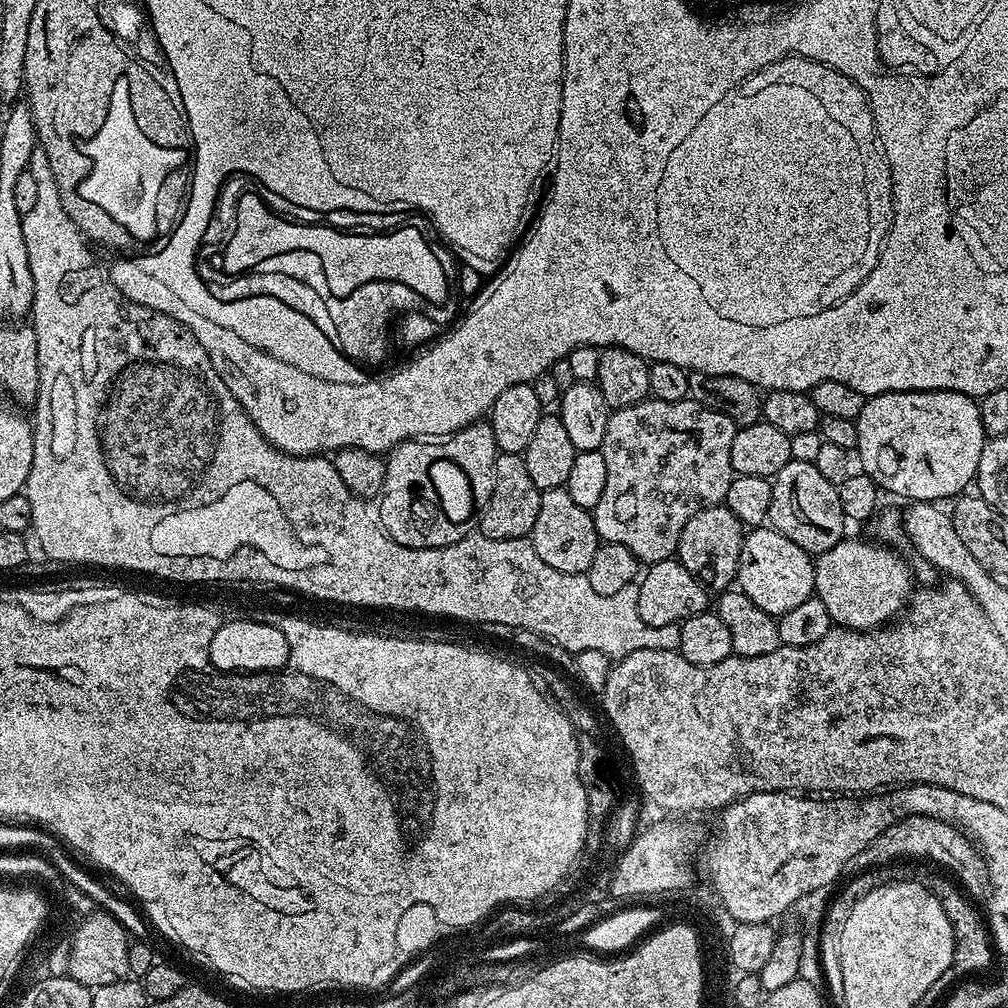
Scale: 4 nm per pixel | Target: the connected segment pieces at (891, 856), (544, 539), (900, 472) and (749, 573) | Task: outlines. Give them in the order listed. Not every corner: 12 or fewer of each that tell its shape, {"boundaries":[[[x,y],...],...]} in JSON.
{"boundaries":[[[929,816],[886,826],[851,867],[857,873],[907,856],[933,860],[956,880],[980,876],[972,841]],[[567,487],[541,491],[530,539],[562,574],[586,574],[602,543]],[[957,392],[878,394],[863,475],[908,502],[959,497],[986,437]],[[771,526],[742,542],[735,583],[779,618],[815,593],[813,557]]]}

